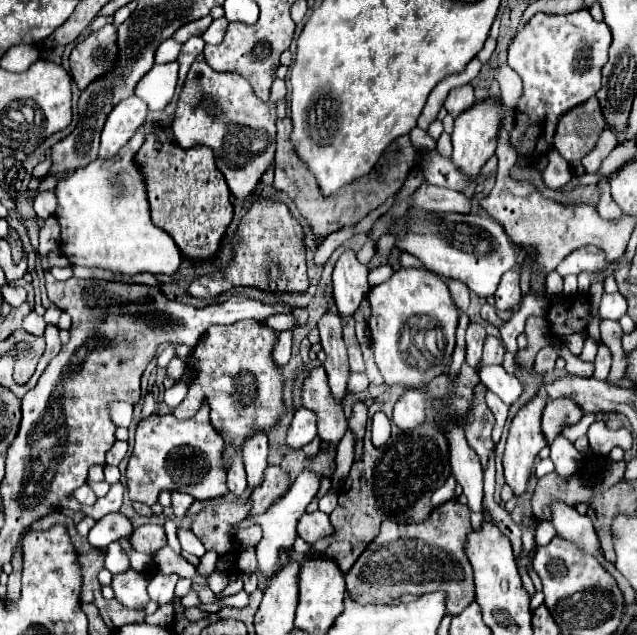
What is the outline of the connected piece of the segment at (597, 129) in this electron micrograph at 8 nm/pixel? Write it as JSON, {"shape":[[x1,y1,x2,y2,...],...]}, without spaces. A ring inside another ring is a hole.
{"shape":[[592,97,588,103,574,107,560,119,554,137,554,149,568,163,582,159,594,149,604,125,606,121,600,103,596,97]]}

